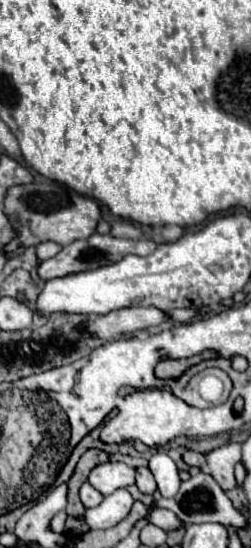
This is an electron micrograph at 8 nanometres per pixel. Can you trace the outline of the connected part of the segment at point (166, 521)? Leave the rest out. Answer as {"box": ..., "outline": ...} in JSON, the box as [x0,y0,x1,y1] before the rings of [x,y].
{"box":[150,501,180,530],"outline":[[[154,501],[150,505],[150,522],[160,526],[162,530],[174,530],[180,526],[180,520],[174,516],[174,512],[170,512],[168,509],[155,508]]]}

